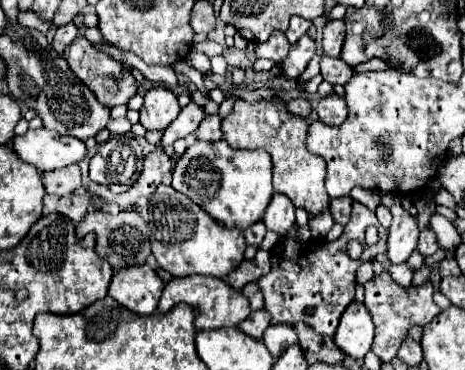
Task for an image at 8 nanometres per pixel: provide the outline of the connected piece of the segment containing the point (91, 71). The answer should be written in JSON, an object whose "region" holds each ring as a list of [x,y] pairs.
{"region":[[[77,36],[73,40],[71,46],[65,48],[63,52],[63,58],[67,60],[69,68],[73,70],[73,74],[77,74],[77,78],[95,94],[95,98],[107,106],[107,108],[113,108],[113,106],[119,106],[119,104],[127,104],[135,94],[137,94],[137,82],[131,74],[123,74],[121,70],[121,64],[115,62],[111,56],[99,52],[93,48],[93,44],[85,38],[85,36]]]}

